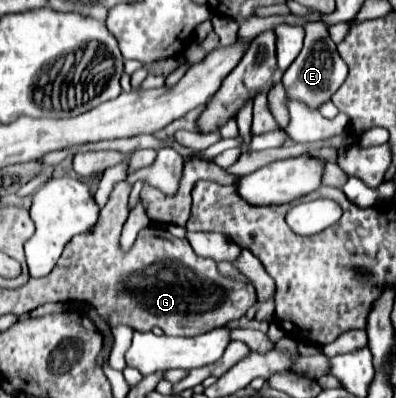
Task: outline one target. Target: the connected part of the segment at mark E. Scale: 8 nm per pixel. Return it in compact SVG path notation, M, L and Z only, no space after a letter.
M306 23L304 29L306 29L304 47L302 47L300 55L294 59L294 63L288 67L288 71L284 73L282 83L284 83L288 99L302 101L310 109L320 109L326 101L330 101L332 93L348 77L348 65L340 57L338 49L336 49L336 43L330 39L328 25L324 25L324 23Z

